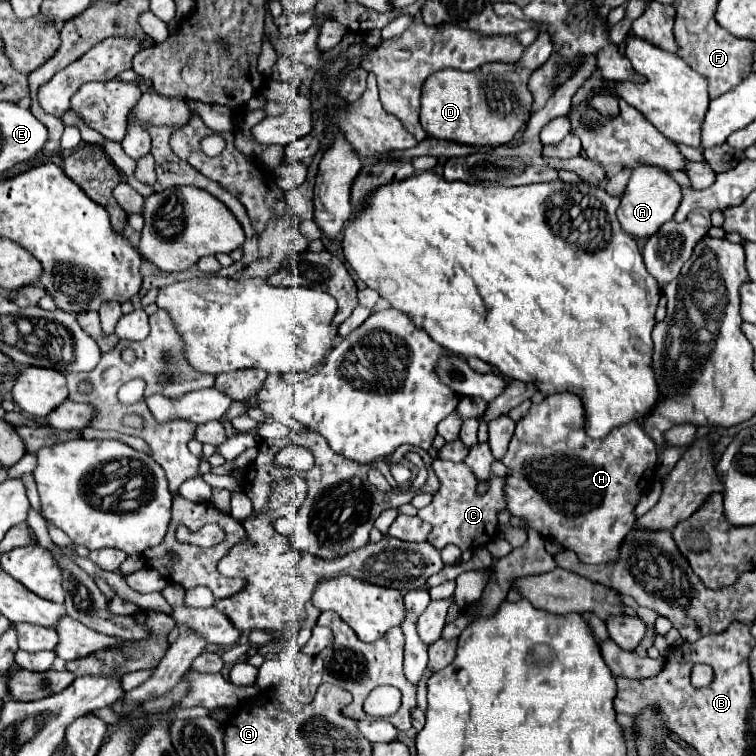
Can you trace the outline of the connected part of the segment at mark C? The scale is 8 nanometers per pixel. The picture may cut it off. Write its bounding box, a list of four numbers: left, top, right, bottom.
[419,458,507,552]

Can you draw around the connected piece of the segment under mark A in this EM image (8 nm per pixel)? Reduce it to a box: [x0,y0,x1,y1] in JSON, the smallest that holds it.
[617,166,681,238]

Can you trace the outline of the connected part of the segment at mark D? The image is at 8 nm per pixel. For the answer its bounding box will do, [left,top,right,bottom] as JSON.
[420,30,551,146]

